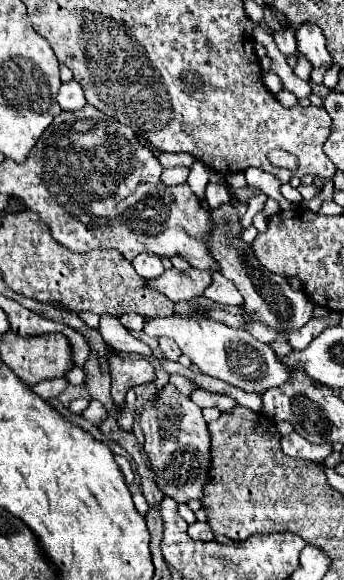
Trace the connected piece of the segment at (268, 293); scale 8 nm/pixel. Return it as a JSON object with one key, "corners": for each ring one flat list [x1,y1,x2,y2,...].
{"corners":[[226,203,218,209,212,209,210,215,214,219,216,229,212,231,208,245,212,247,212,255,216,255,216,259,220,259,222,275,228,277,230,281,234,281,238,291,244,295,244,299,246,299,244,311,250,313,250,319,262,321,268,327,278,329,278,331,294,331,294,329,304,327,312,319,314,303,308,299,308,295,304,295,304,291,294,291,286,279,272,275,264,267,260,267,258,259,252,255,250,245,240,239,242,227,240,227,236,207,232,203]]}

